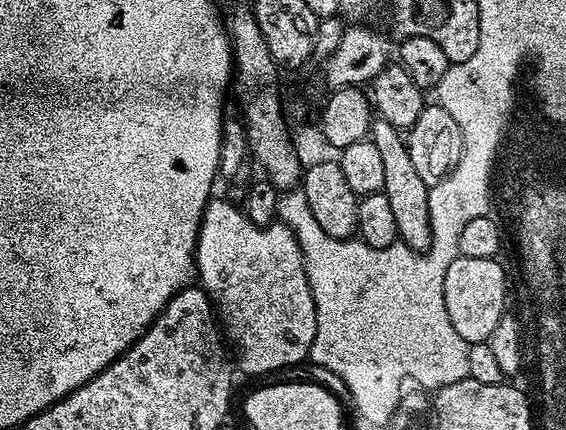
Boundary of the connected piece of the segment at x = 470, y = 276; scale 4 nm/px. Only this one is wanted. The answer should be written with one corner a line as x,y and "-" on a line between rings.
456,256
450,262
450,270
446,270
444,279
444,297
446,298
446,314
450,314
450,322
454,322
454,330
462,334
469,344
483,344
494,334
494,326
506,314
504,299
508,296
508,280
504,277
504,268
496,258
466,258

